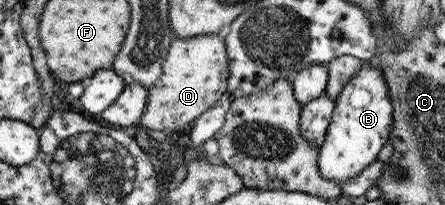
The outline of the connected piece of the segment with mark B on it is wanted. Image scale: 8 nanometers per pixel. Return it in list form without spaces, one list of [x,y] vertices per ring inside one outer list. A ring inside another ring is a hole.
[[[363,61],[361,69],[351,77],[337,97],[325,140],[319,148],[317,165],[320,174],[340,186],[377,160],[377,155],[390,140],[393,105],[383,71],[373,61]]]

